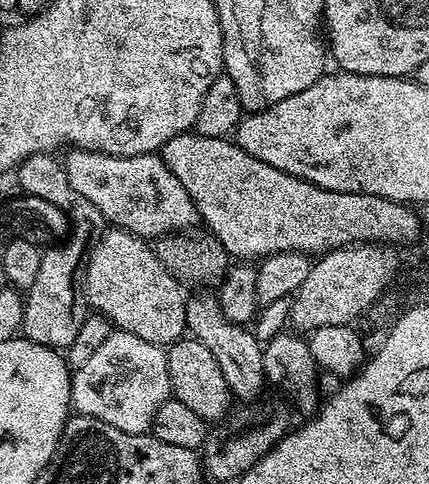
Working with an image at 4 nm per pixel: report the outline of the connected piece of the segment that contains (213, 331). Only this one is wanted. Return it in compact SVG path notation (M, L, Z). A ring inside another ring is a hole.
M193 293L188 296L185 305L187 309L185 325L188 334L203 345L207 345L207 349L211 349L215 361L219 361L219 369L223 369L223 381L227 381L229 394L234 400L257 399L261 395L261 390L267 387L262 344L248 326L227 321L227 317L223 317L220 298L216 294L209 294L213 293Z

